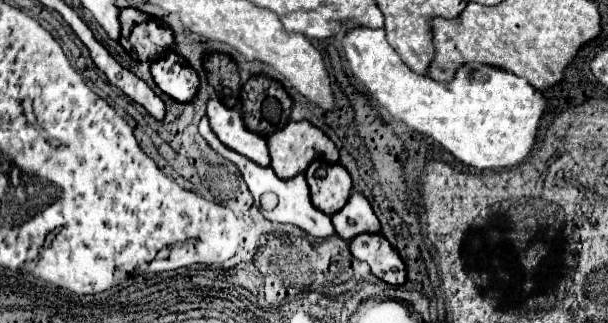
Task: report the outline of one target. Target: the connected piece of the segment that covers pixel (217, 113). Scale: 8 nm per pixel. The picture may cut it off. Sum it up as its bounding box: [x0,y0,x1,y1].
[208,100,270,166]

